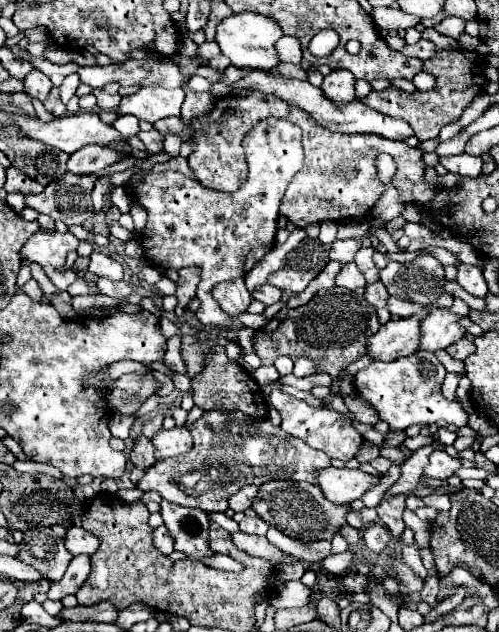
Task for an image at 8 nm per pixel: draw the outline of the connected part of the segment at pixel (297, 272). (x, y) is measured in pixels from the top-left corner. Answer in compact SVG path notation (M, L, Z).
M303 239L293 251L287 253L287 263L277 273L267 277L267 283L281 291L301 293L319 271L329 263L331 245L321 243L319 239Z

